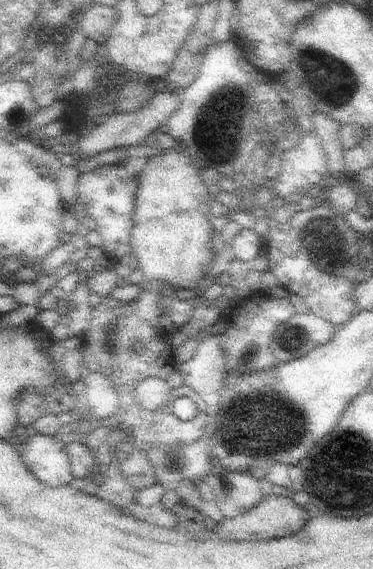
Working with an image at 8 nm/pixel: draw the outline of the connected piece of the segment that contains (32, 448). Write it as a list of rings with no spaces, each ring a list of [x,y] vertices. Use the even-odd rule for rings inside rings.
[[[37,434],[28,438],[28,445],[22,451],[24,461],[28,463],[30,471],[42,481],[52,487],[69,485],[72,483],[72,467],[68,446],[60,441],[57,435]]]

